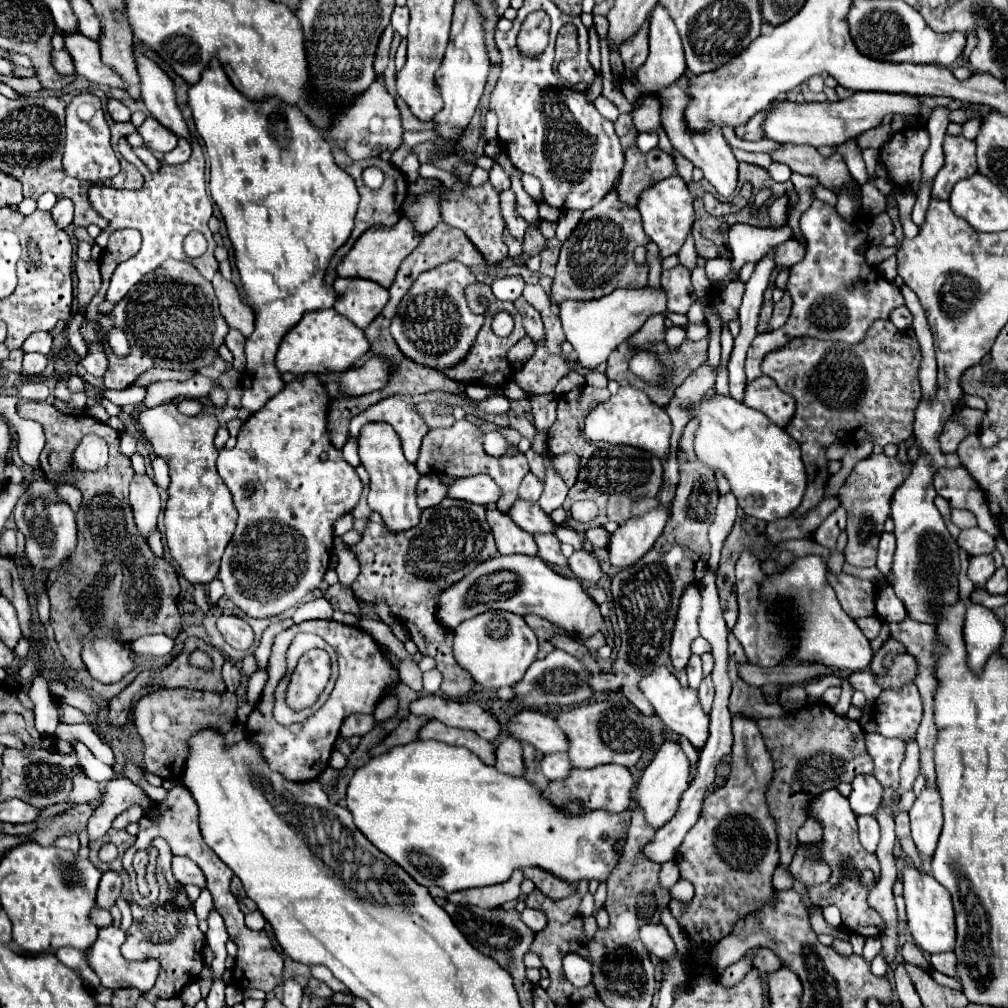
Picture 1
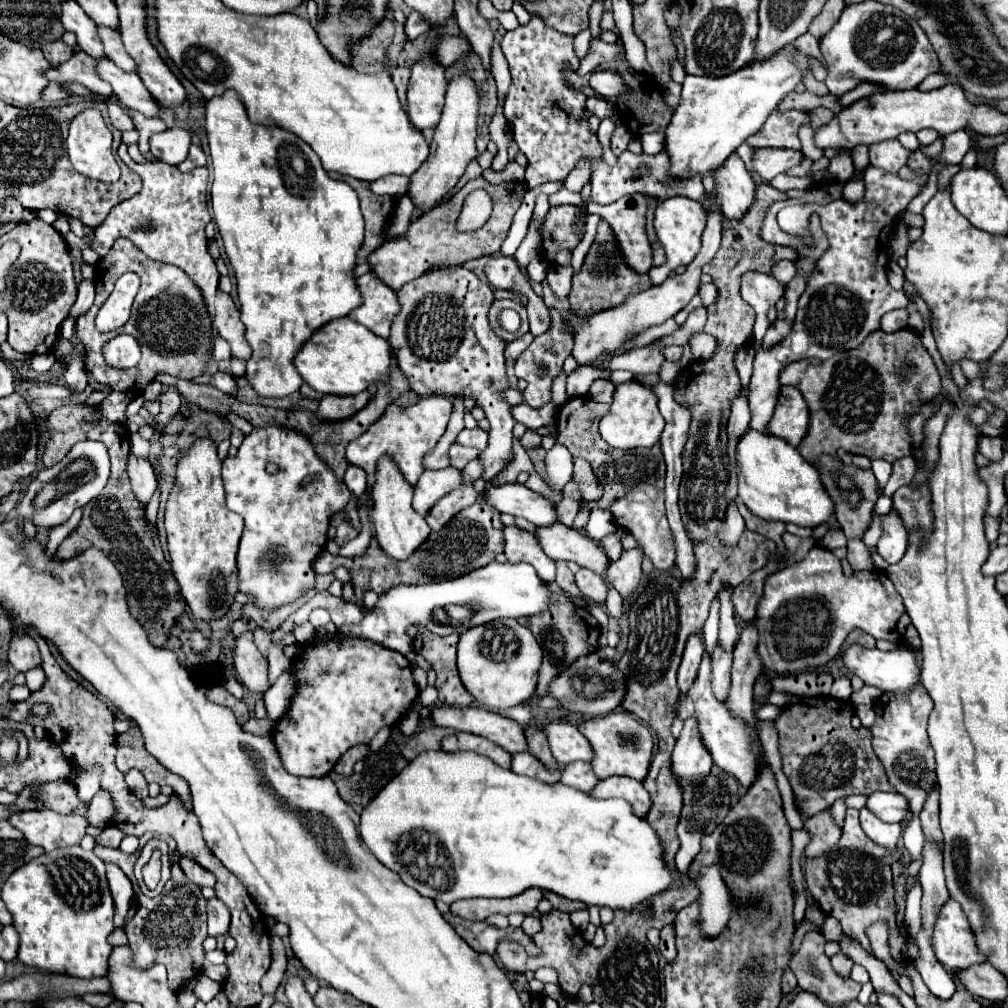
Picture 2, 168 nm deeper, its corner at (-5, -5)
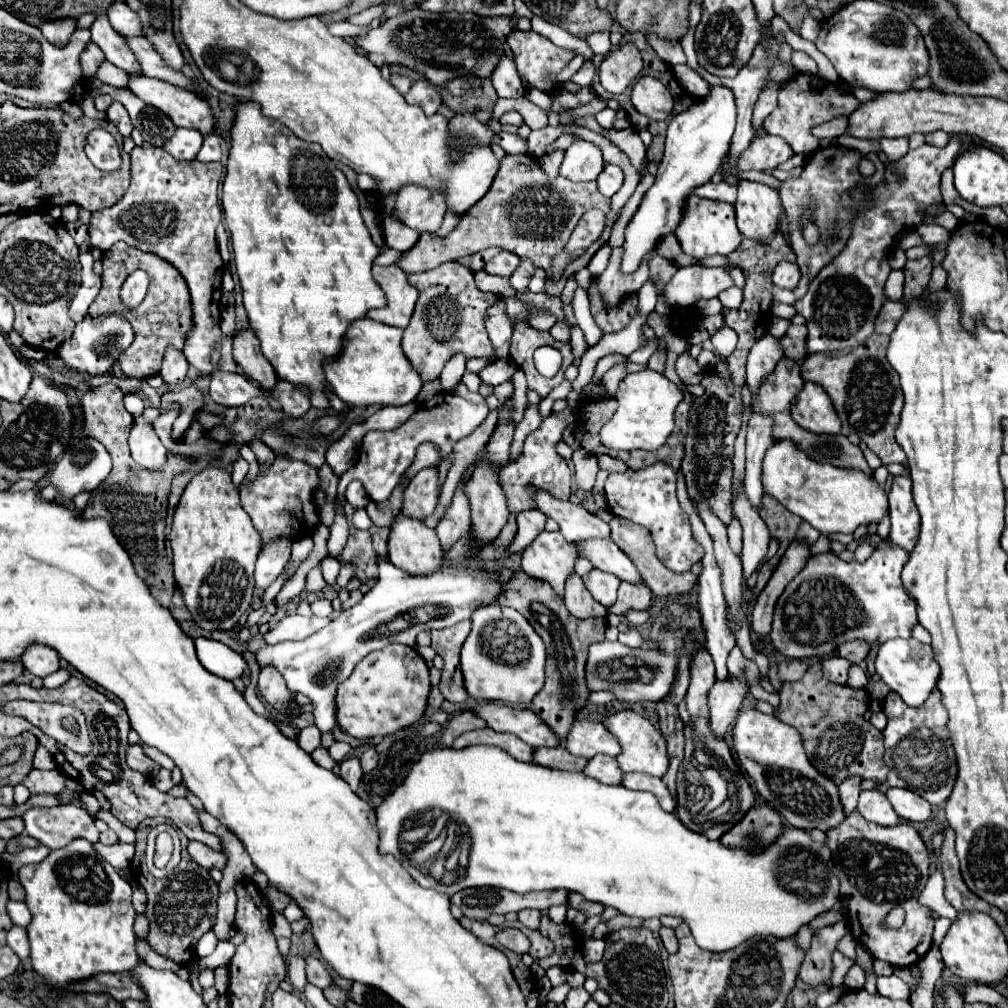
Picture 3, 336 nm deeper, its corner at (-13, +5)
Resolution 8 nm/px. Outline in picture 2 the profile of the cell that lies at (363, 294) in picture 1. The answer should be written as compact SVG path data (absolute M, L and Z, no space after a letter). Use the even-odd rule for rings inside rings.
M375 273L361 275L357 283L363 295L363 305L351 311L349 317L371 329L375 335L389 339L393 317L401 309L395 291L389 289Z

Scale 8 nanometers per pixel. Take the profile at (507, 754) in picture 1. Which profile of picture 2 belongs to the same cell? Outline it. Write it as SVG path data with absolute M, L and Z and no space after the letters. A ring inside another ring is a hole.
M515 753L511 769L519 775L541 779L545 783L557 783L563 767L559 767L557 771L551 771L551 769L545 769L545 765L541 765L541 761L537 761L537 757L533 757L531 753Z

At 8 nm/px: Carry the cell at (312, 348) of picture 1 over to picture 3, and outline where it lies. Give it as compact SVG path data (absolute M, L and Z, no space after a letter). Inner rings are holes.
M369 317L353 321L343 337L341 353L335 359L327 359L323 365L327 383L345 403L353 403L355 407L375 403L405 405L415 401L423 383L417 371L405 359L405 353L401 349L401 335L403 329L377 323Z

